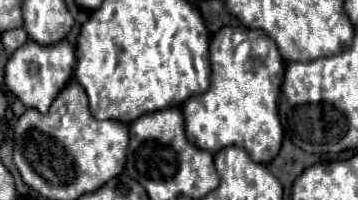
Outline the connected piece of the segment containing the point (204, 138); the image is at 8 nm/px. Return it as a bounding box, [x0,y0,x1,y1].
[184,27,286,163]

